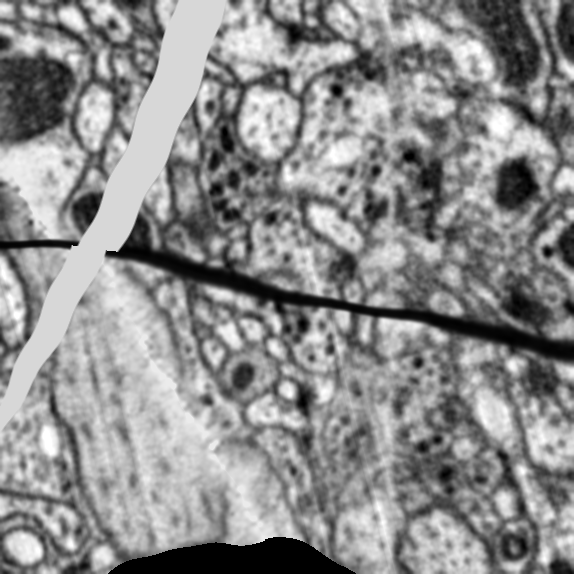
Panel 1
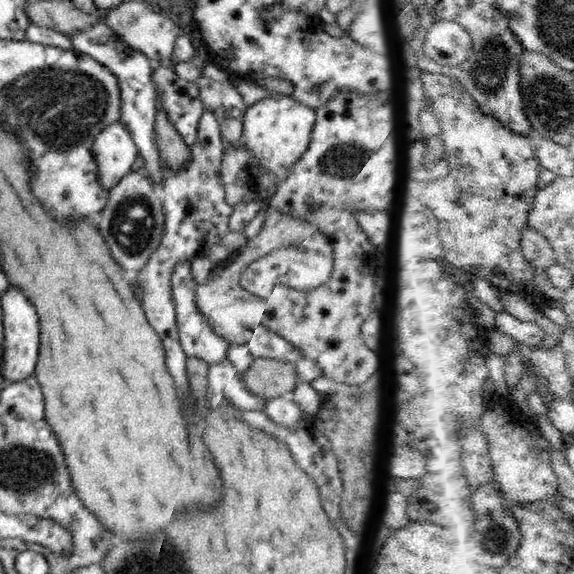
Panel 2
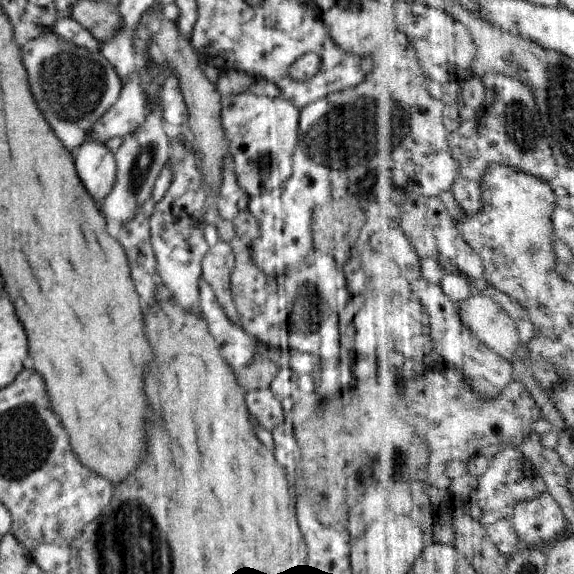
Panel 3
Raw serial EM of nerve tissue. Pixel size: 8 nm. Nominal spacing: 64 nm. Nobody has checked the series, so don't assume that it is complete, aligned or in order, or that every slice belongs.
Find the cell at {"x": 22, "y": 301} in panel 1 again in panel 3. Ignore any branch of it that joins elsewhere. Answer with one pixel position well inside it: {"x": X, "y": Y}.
{"x": 0, "y": 351}

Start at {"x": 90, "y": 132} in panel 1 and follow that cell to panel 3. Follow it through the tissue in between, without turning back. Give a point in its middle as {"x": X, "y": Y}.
{"x": 96, "y": 165}

